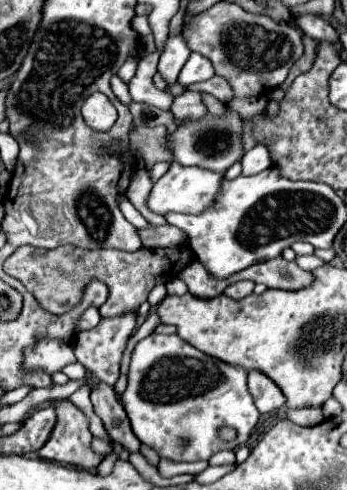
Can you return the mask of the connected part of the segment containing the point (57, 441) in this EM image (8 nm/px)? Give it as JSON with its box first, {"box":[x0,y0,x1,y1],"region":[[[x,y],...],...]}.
{"box":[39,400,103,470],"region":[[[67,400],[55,404],[55,410],[57,426],[39,450],[39,456],[61,464],[75,464],[85,470],[97,468],[103,456],[91,448],[93,434],[89,430],[89,418]]]}

